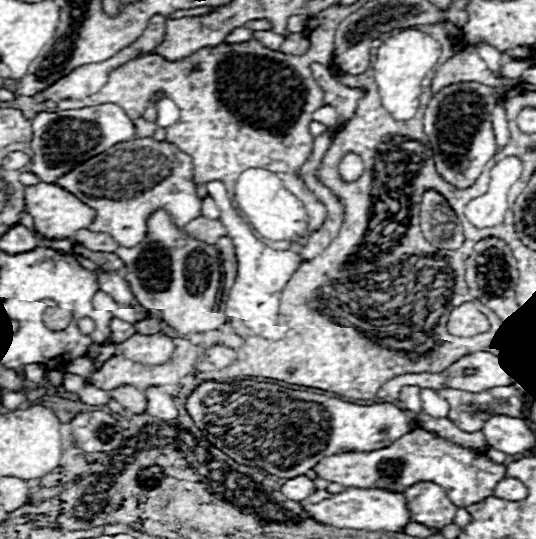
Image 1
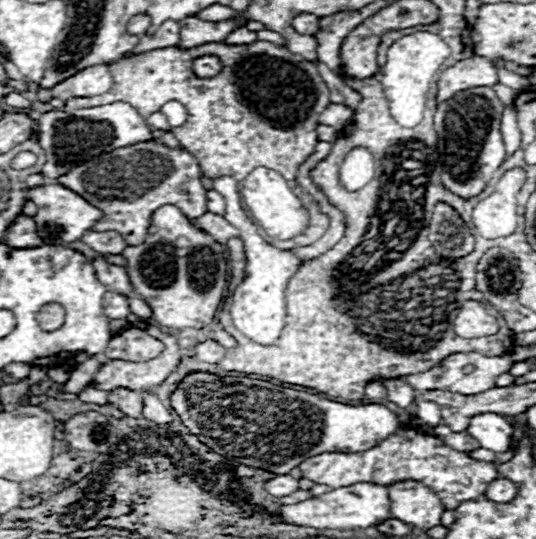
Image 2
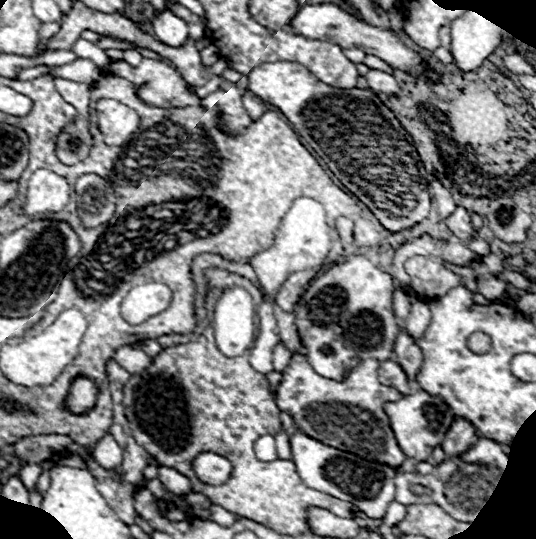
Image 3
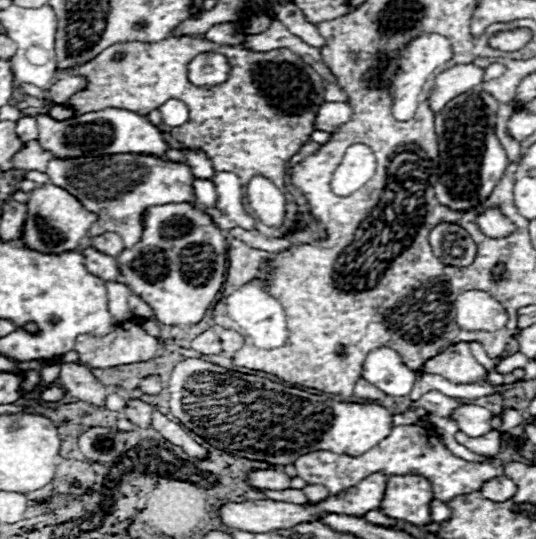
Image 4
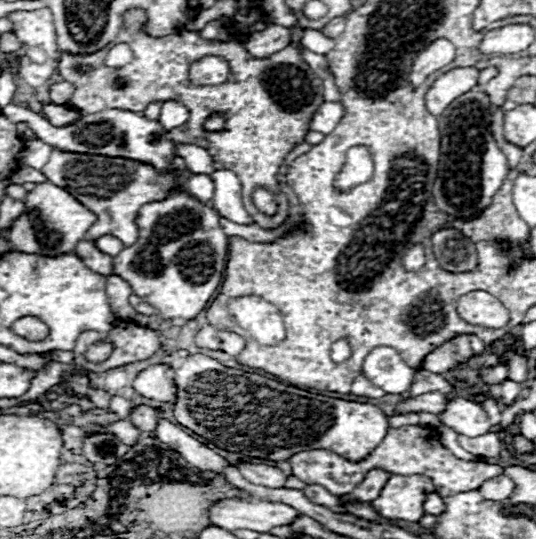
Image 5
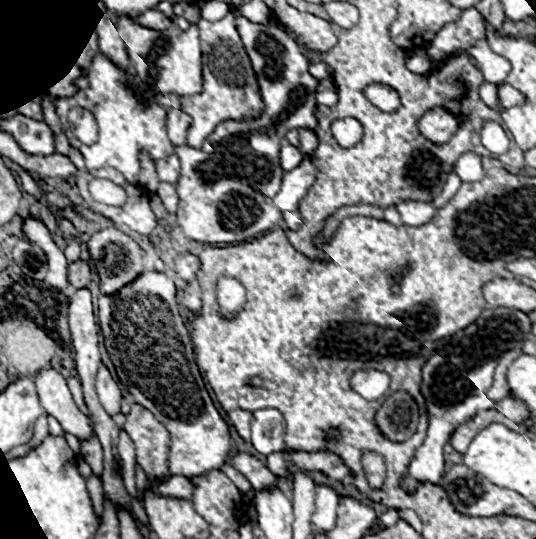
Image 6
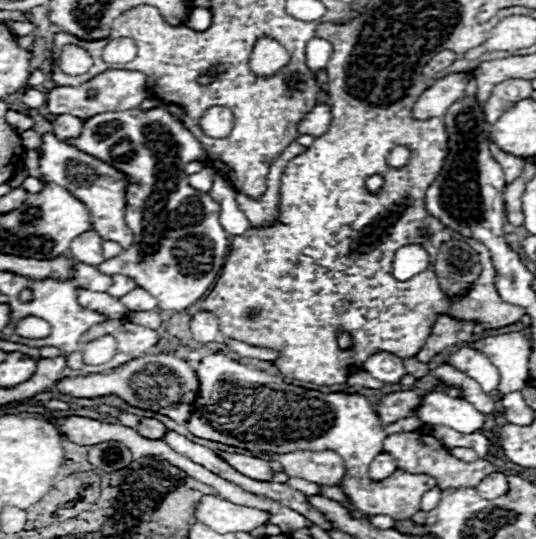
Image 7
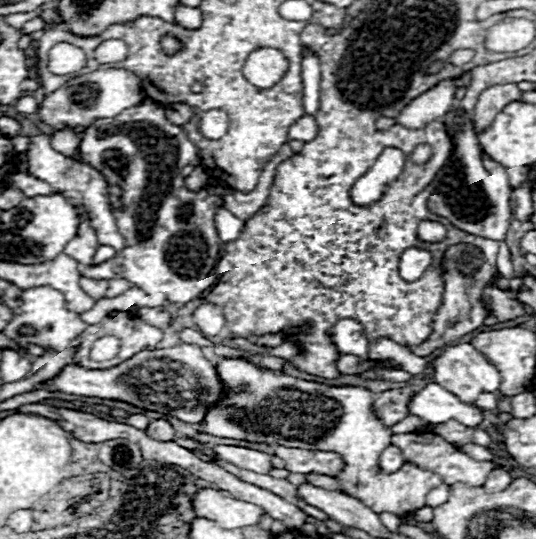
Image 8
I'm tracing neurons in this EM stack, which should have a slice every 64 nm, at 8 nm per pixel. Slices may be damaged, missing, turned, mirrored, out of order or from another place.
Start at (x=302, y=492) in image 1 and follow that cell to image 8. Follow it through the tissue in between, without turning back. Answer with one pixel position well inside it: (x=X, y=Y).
(x=259, y=462)

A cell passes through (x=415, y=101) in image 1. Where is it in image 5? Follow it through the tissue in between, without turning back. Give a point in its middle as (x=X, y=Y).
(x=438, y=54)

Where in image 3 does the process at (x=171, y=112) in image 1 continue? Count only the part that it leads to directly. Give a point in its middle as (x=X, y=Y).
(x=265, y=449)

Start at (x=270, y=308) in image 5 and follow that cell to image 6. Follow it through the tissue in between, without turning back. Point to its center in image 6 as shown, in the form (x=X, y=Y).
(x=231, y=295)

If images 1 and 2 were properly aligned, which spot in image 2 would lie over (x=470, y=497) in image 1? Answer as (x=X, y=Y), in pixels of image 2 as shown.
(x=460, y=497)

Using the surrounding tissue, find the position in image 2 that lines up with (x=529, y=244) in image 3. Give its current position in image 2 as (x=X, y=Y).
(x=64, y=427)

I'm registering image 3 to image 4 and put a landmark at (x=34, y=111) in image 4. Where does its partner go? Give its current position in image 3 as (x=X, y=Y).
(x=380, y=526)

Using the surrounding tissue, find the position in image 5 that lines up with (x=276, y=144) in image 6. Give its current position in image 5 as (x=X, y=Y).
(x=182, y=186)

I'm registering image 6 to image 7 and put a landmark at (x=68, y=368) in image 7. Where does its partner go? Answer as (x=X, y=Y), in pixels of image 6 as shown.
(x=73, y=178)

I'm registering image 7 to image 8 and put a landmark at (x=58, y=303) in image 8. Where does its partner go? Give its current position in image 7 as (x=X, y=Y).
(x=65, y=300)

